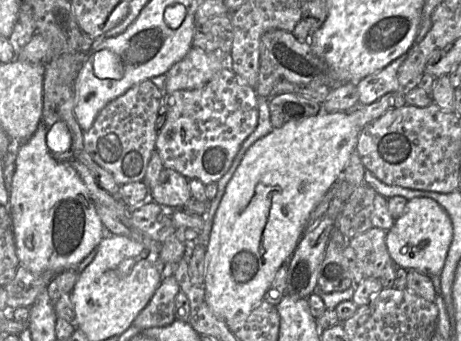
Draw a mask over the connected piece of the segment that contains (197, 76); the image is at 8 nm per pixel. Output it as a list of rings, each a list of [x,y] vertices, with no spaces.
[[[193,46],[186,57],[166,73],[166,93],[202,87],[223,69],[231,69],[231,54],[221,51],[210,53]]]

